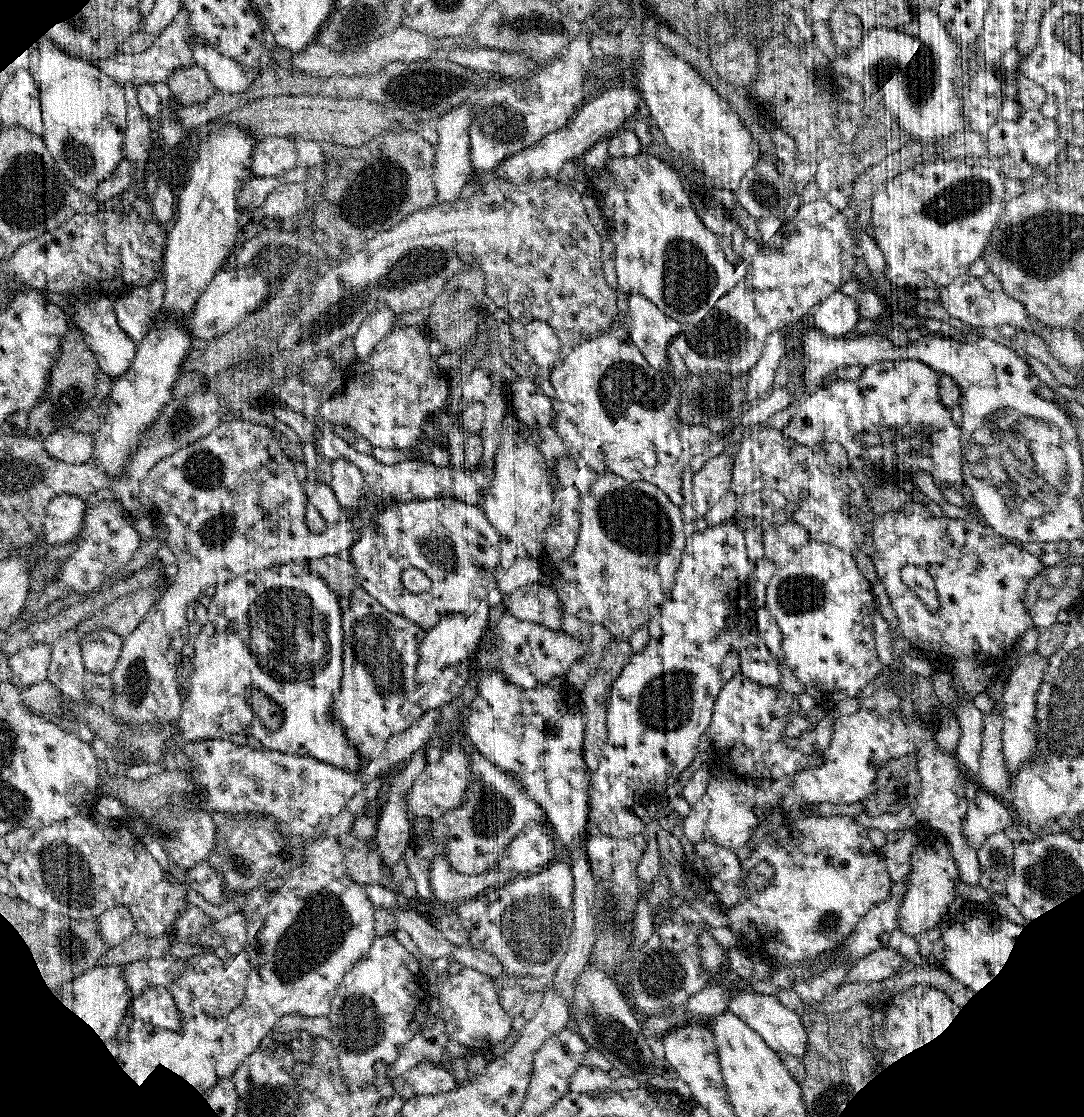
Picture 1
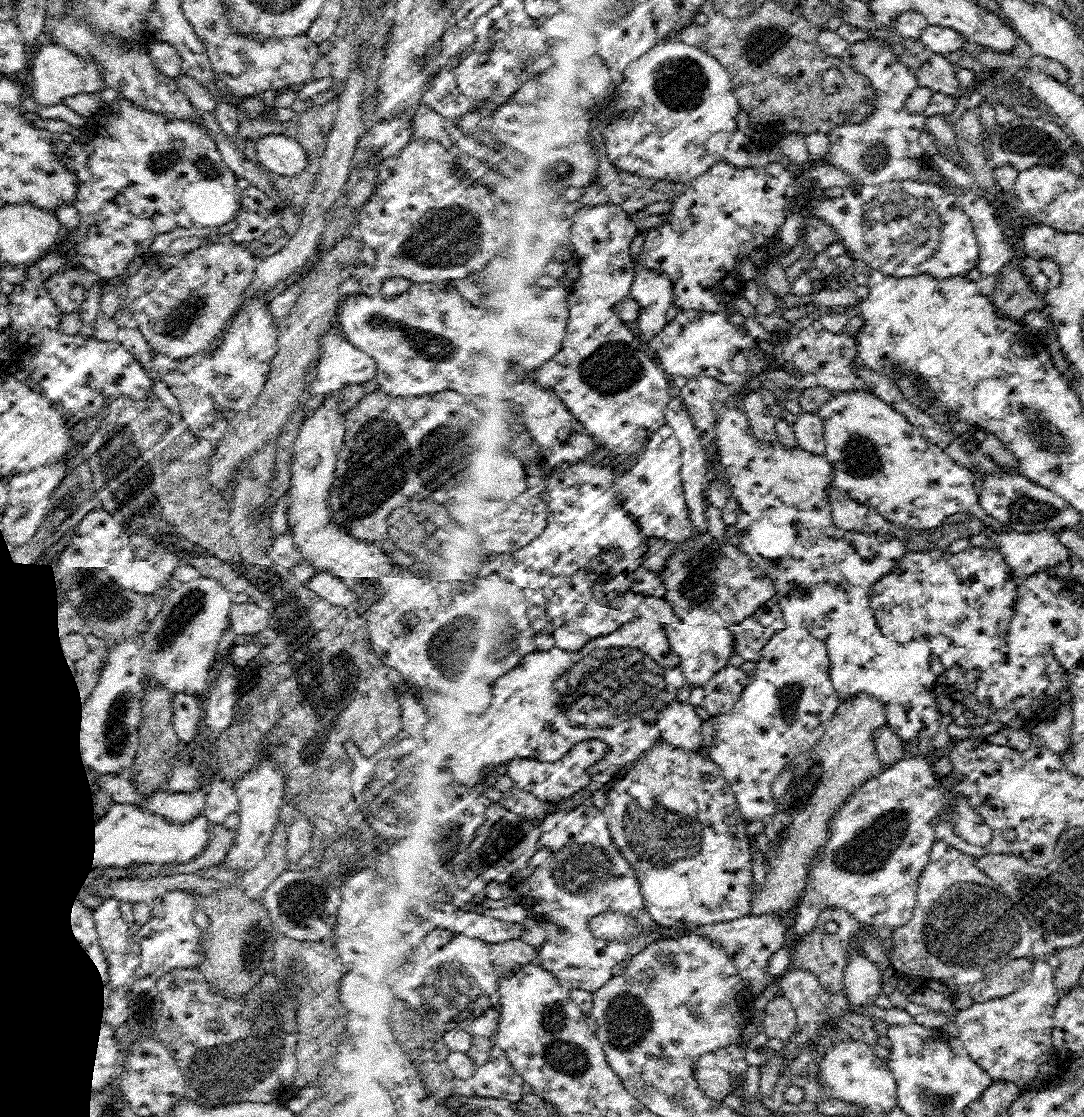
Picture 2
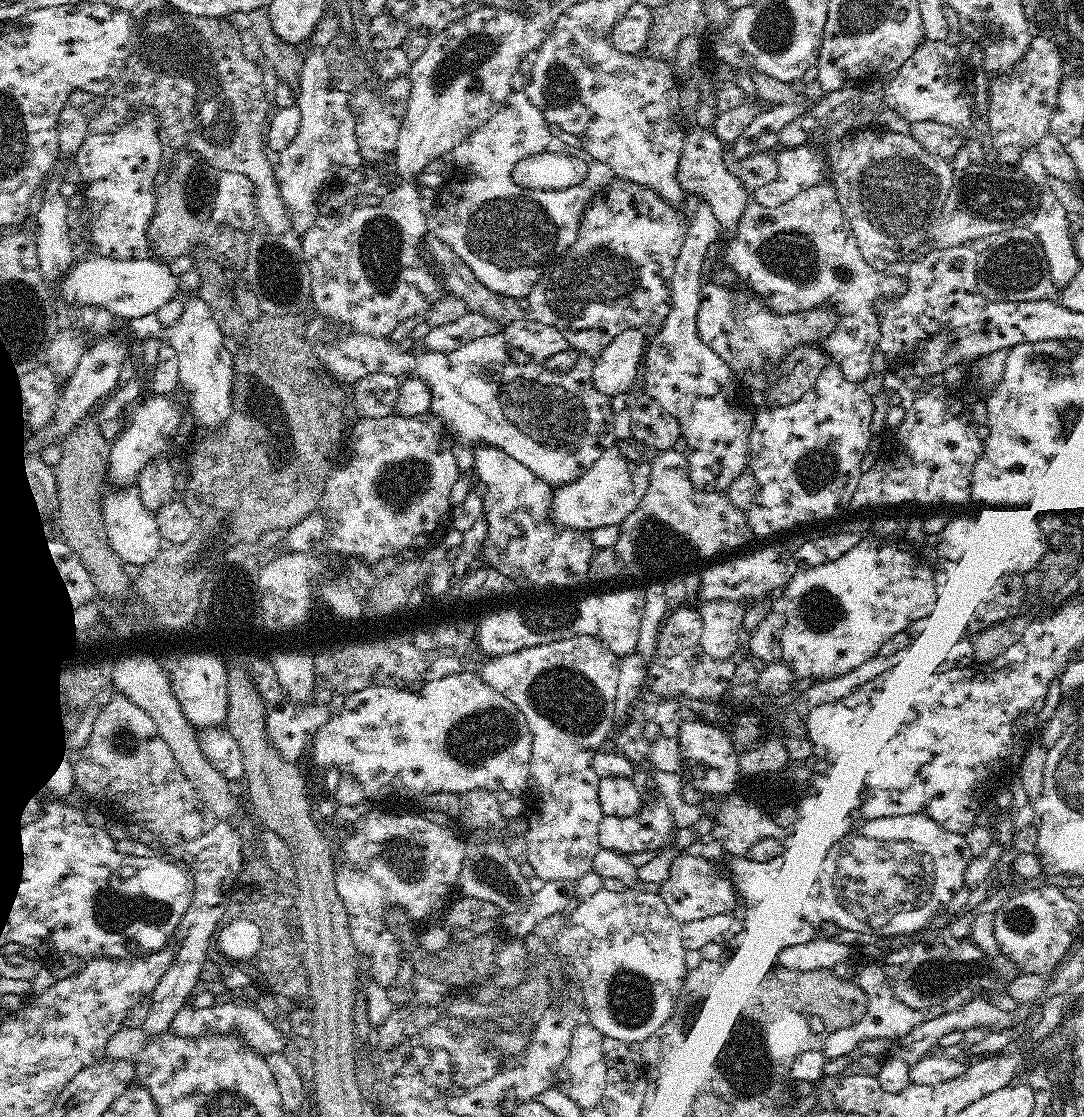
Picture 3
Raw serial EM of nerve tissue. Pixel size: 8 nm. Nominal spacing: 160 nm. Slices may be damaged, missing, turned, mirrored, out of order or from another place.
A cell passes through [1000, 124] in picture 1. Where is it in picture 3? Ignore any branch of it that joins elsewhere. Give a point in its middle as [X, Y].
[627, 1080]

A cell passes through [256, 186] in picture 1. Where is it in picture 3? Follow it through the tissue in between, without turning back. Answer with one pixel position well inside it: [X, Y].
[157, 480]

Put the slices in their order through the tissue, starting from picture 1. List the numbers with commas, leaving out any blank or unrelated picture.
1, 3, 2

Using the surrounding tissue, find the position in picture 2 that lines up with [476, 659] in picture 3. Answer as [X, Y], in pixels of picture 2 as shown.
[516, 397]

